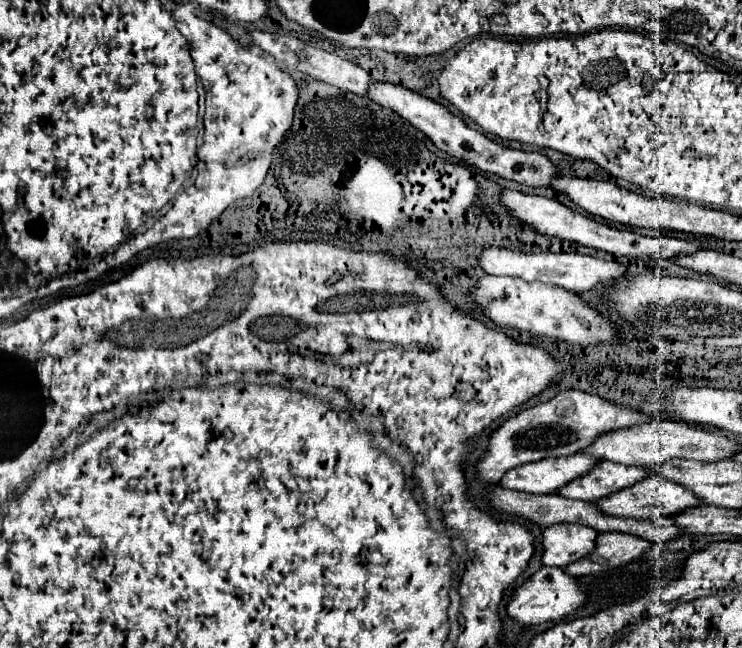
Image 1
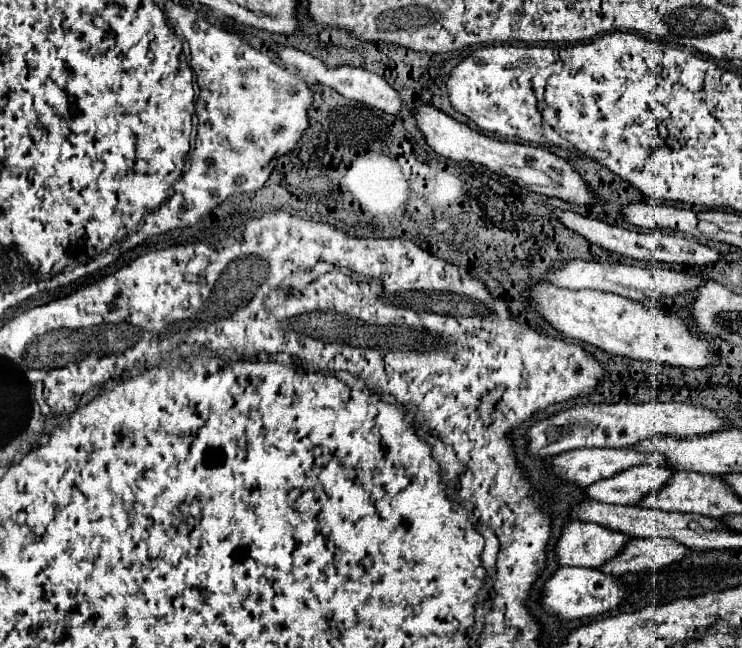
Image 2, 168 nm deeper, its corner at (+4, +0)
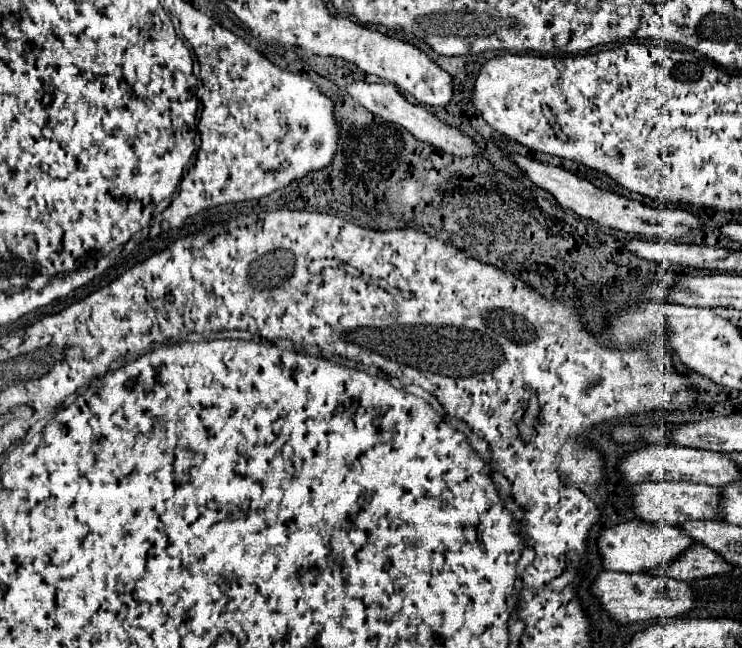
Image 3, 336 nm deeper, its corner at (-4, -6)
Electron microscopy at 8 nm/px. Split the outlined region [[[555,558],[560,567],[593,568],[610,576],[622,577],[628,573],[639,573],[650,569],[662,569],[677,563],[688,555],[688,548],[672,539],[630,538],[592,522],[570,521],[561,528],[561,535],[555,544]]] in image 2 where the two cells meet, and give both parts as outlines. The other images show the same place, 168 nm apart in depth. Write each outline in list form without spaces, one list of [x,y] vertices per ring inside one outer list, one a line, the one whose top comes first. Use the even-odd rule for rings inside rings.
[[[570,521],[561,528],[555,544],[560,567],[596,569],[617,556],[630,536],[592,522]]]
[[[630,538],[616,557],[596,570],[620,578],[628,573],[668,567],[685,555],[688,555],[688,548],[676,540]]]

